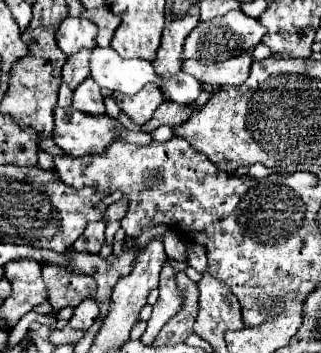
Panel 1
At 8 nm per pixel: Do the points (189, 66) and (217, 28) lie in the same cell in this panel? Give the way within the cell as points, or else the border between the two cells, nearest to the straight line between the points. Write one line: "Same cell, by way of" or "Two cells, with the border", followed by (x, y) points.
Two cells, with the border (184, 59), (195, 59), (206, 63), (213, 63), (214, 61), (225, 61), (229, 58), (237, 57), (238, 55), (244, 54), (246, 51), (251, 52)

